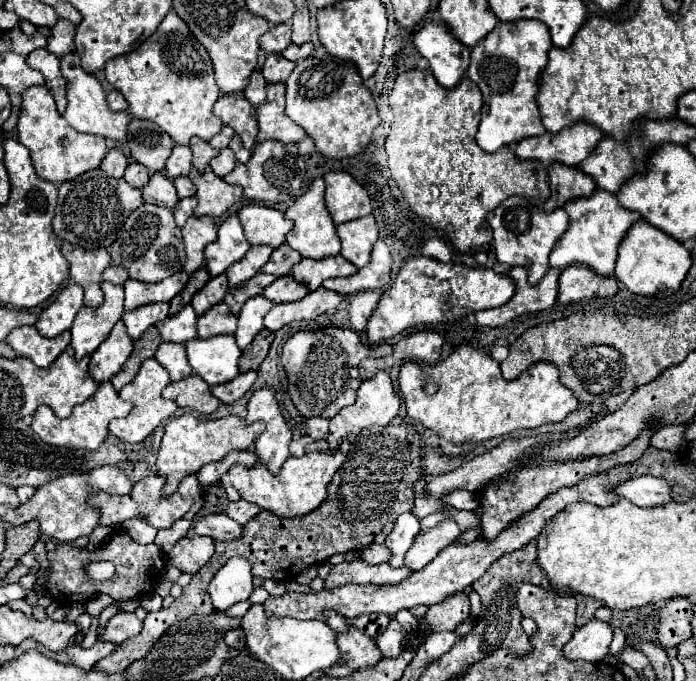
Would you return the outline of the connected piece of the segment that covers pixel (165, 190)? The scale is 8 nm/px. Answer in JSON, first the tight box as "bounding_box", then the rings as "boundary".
{"bounding_box":[143,174,179,208],"boundary":[[[153,174],[147,188],[143,188],[143,200],[165,208],[175,208],[179,202],[179,196],[171,180],[167,180],[161,174]]]}

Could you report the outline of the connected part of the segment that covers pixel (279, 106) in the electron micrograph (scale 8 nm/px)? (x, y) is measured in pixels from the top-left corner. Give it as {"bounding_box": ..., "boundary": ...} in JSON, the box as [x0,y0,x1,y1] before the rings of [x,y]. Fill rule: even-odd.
{"bounding_box":[257,84,305,144],"boundary":[[[285,84],[267,86],[267,102],[257,108],[259,136],[257,140],[279,140],[281,144],[301,142],[305,138],[303,128],[295,126],[293,120],[285,116]]]}

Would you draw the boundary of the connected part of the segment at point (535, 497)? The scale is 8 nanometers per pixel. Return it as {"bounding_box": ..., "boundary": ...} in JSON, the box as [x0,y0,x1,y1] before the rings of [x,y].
{"bounding_box":[481,428,655,540],"boundary":[[[647,428],[643,434],[639,434],[629,446],[613,452],[613,454],[607,454],[607,456],[593,456],[593,458],[585,458],[585,460],[577,460],[577,462],[545,462],[545,464],[539,464],[539,466],[533,466],[533,468],[523,468],[521,472],[513,472],[509,476],[509,480],[501,486],[489,486],[483,496],[481,496],[481,506],[485,510],[483,514],[483,540],[493,540],[499,532],[503,532],[507,526],[511,526],[513,522],[517,522],[521,516],[525,516],[527,512],[531,512],[535,506],[539,506],[549,494],[561,490],[563,486],[573,486],[573,484],[579,484],[583,482],[583,478],[587,476],[597,476],[601,472],[607,472],[615,466],[621,466],[621,464],[629,464],[629,462],[635,462],[639,460],[639,456],[649,448],[649,440],[653,436],[655,428]]]}

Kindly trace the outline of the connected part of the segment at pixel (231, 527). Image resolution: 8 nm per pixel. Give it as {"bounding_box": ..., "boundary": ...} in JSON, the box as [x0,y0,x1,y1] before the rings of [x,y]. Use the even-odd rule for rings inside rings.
{"bounding_box":[195,514,243,542],"boundary":[[[209,514],[195,522],[195,532],[199,536],[209,536],[213,540],[231,542],[243,536],[243,526],[235,524],[235,520],[231,520],[227,514]]]}

